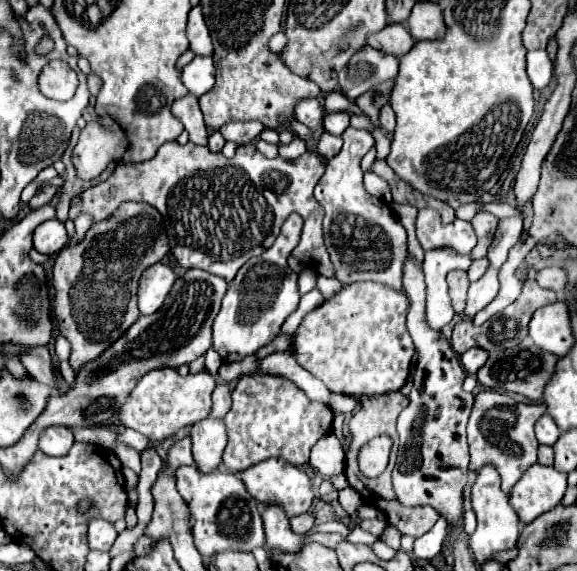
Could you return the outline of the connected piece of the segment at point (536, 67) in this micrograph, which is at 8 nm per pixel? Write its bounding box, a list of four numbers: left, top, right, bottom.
[527,49,553,91]

